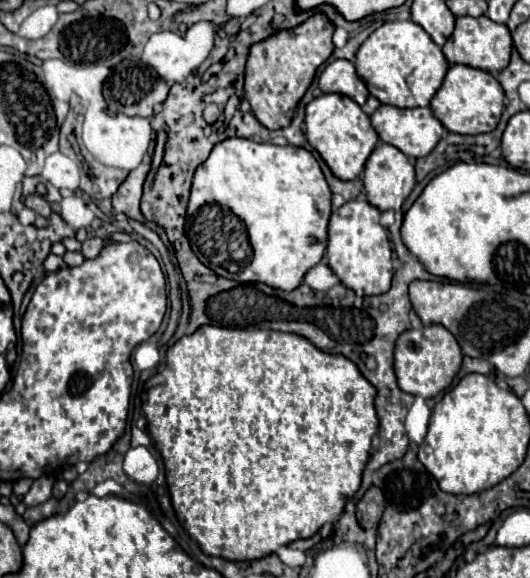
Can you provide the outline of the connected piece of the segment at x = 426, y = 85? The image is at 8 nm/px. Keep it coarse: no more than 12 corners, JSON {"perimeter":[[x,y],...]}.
{"perimeter":[[414,21],[384,23],[360,45],[370,95],[428,107],[450,65]]}

